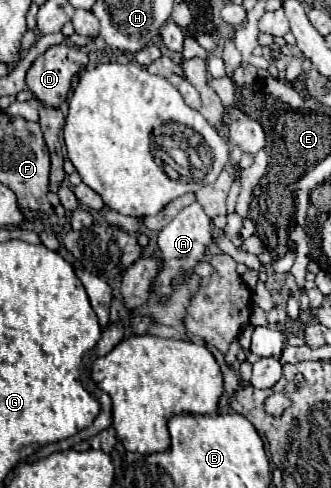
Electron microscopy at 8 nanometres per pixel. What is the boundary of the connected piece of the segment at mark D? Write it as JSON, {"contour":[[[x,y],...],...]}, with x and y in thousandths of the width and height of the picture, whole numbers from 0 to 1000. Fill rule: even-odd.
{"contour":[[[218,88],[145,96],[85,141],[79,178],[139,219],[181,219],[199,207],[224,154],[266,137],[266,113]]]}

